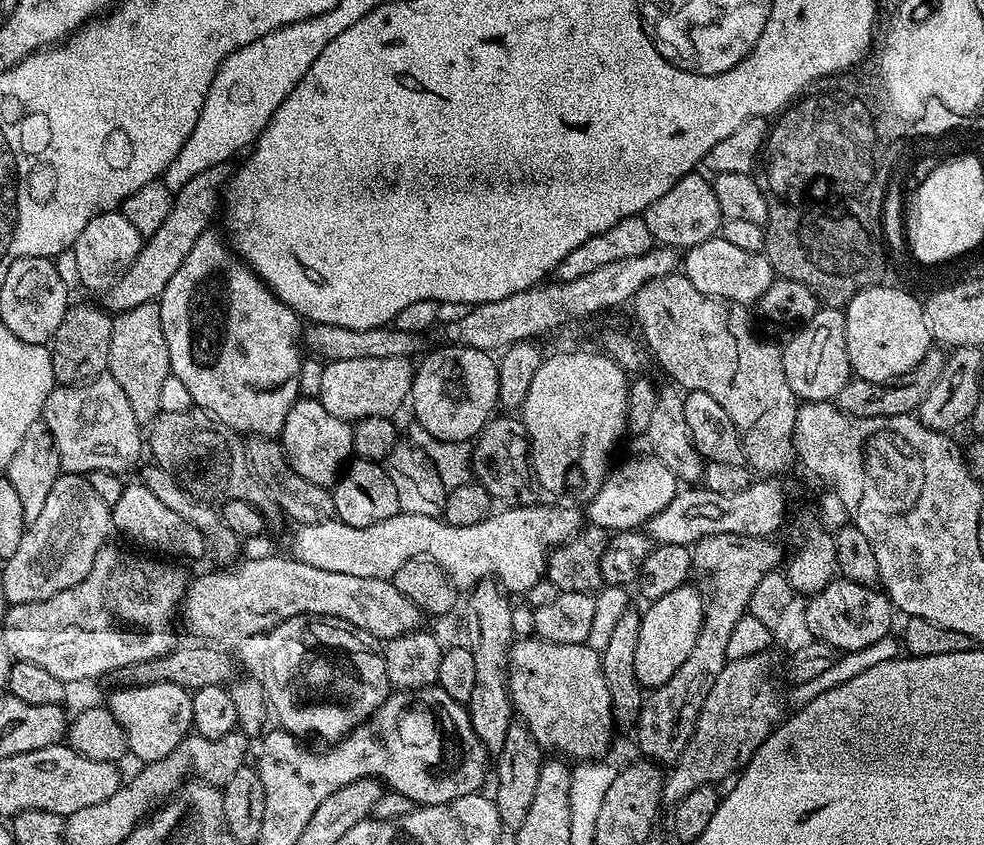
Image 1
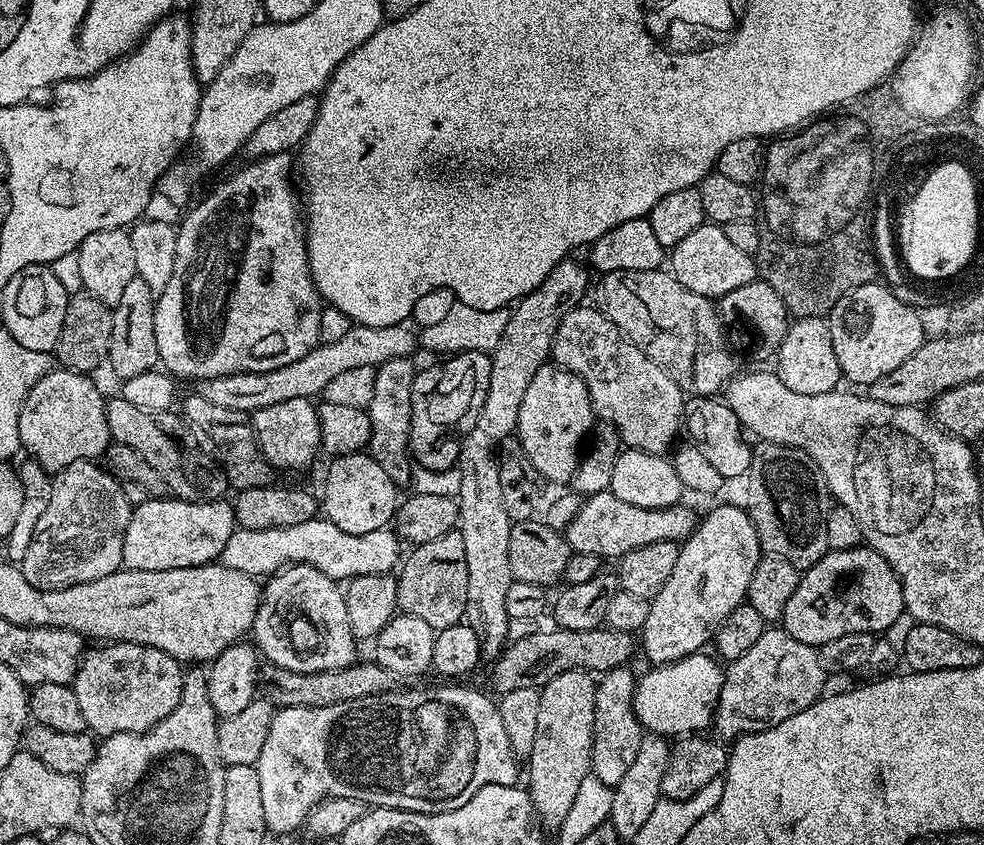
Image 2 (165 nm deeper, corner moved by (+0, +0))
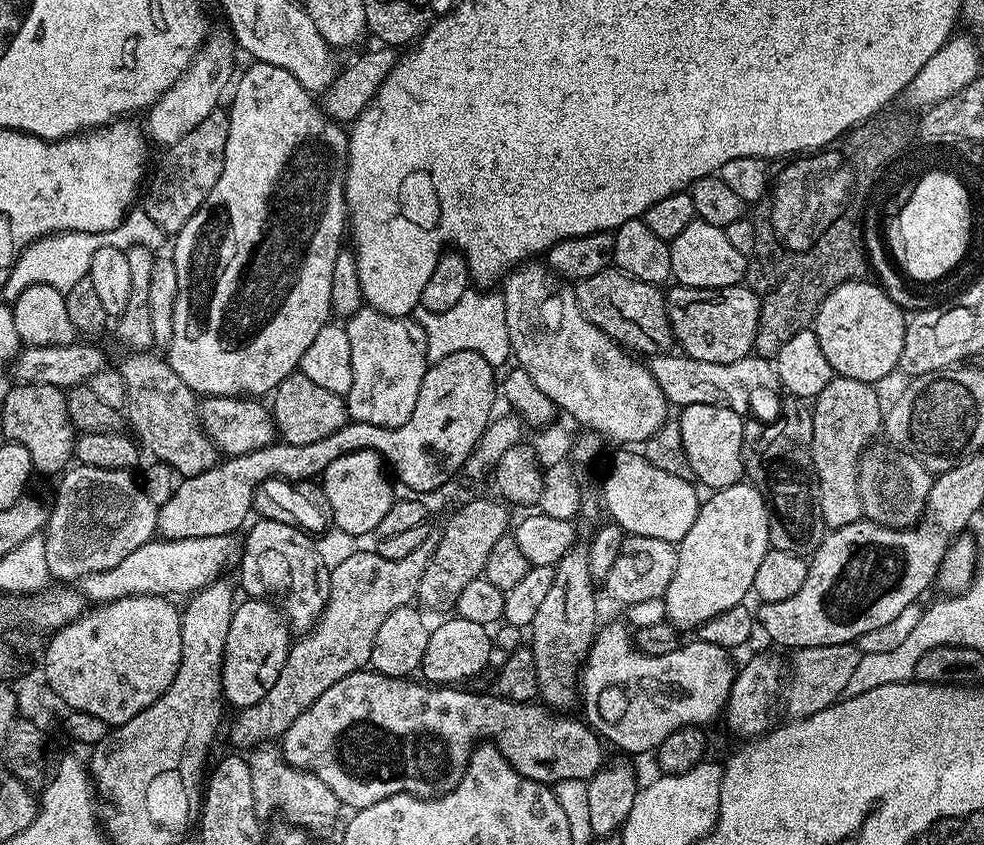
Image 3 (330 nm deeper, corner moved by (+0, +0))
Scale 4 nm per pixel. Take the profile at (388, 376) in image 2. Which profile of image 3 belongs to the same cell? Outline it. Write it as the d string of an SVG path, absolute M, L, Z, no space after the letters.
M367 306L347 317L346 327L354 370L354 382L346 397L349 417L376 430L402 426L414 414L422 378L428 373L426 334L415 319L387 316Z

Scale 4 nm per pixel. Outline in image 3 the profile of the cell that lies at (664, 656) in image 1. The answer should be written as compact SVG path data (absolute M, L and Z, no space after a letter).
M741 482L734 486L726 486L725 488L717 488L711 493L712 496L708 501L706 499L699 505L697 510L697 518L694 524L690 526L684 537L678 543L676 553L678 554L678 566L674 566L674 578L670 578L670 586L664 595L664 605L666 606L666 619L668 623L673 624L678 630L684 628L699 629L702 622L706 622L710 618L714 618L718 614L722 614L722 610L730 610L734 606L745 603L752 592L752 583L754 582L754 574L758 571L758 565L762 563L762 558L766 558L769 550L768 542L768 507L764 501L764 495L756 489L750 482Z

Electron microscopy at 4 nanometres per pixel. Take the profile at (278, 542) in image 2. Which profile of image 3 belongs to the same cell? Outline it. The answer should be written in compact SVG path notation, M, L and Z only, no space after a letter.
M235 535L181 540L153 538L138 546L138 550L126 554L126 558L118 562L118 566L110 566L110 570L81 576L78 581L78 591L85 601L93 602L98 606L127 596L188 598L201 592L207 584L221 579L225 575L224 567L227 564L237 563L242 548L236 539Z

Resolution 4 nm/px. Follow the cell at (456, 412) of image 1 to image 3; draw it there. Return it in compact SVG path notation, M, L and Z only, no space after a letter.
M458 350L458 354L450 354L450 358L442 358L442 362L429 364L428 373L422 378L422 390L418 390L418 402L414 402L414 414L410 414L402 426L366 430L363 424L349 422L327 438L306 442L306 446L273 442L250 454L221 459L216 467L197 476L183 477L170 502L159 505L157 533L165 540L214 538L239 533L239 528L245 527L248 512L250 516L253 511L252 495L262 482L275 476L293 482L312 480L315 476L317 479L323 477L326 466L330 466L334 458L358 450L377 452L394 476L396 471L395 479L400 479L409 488L409 493L444 488L447 480L463 469L464 459L474 450L493 419L496 396L498 400L498 376L496 380L492 372L495 372L494 365L486 362L482 354L474 354L474 350Z

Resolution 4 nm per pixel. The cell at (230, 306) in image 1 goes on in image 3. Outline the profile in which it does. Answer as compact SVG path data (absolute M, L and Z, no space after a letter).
M249 63L244 77L234 84L232 108L227 109L229 118L229 136L226 138L225 161L222 162L221 177L214 183L202 206L190 218L180 232L175 233L176 245L170 252L170 259L178 270L178 294L174 298L174 330L166 345L168 365L190 386L190 390L206 396L234 396L237 394L260 394L277 388L287 376L300 367L302 354L314 342L318 330L329 323L332 316L330 302L330 281L334 279L334 262L342 251L340 239L346 236L346 221L349 219L348 203L344 201L344 175L348 169L348 132L329 118L314 101L313 93L307 92L290 74L278 66Z

